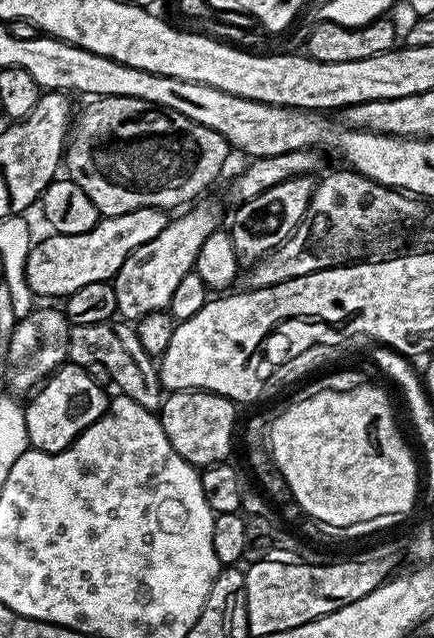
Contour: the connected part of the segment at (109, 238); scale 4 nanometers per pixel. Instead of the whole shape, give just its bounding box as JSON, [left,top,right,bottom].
[26,207,168,299]

